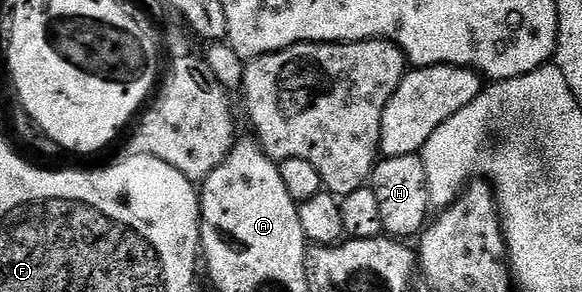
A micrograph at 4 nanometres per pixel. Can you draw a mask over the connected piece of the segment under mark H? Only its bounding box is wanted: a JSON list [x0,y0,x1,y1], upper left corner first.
[368,154,432,240]

